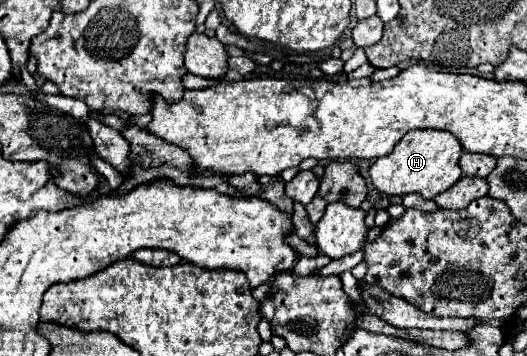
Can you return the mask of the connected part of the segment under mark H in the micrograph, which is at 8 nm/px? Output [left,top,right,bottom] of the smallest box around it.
[370,130,462,200]

